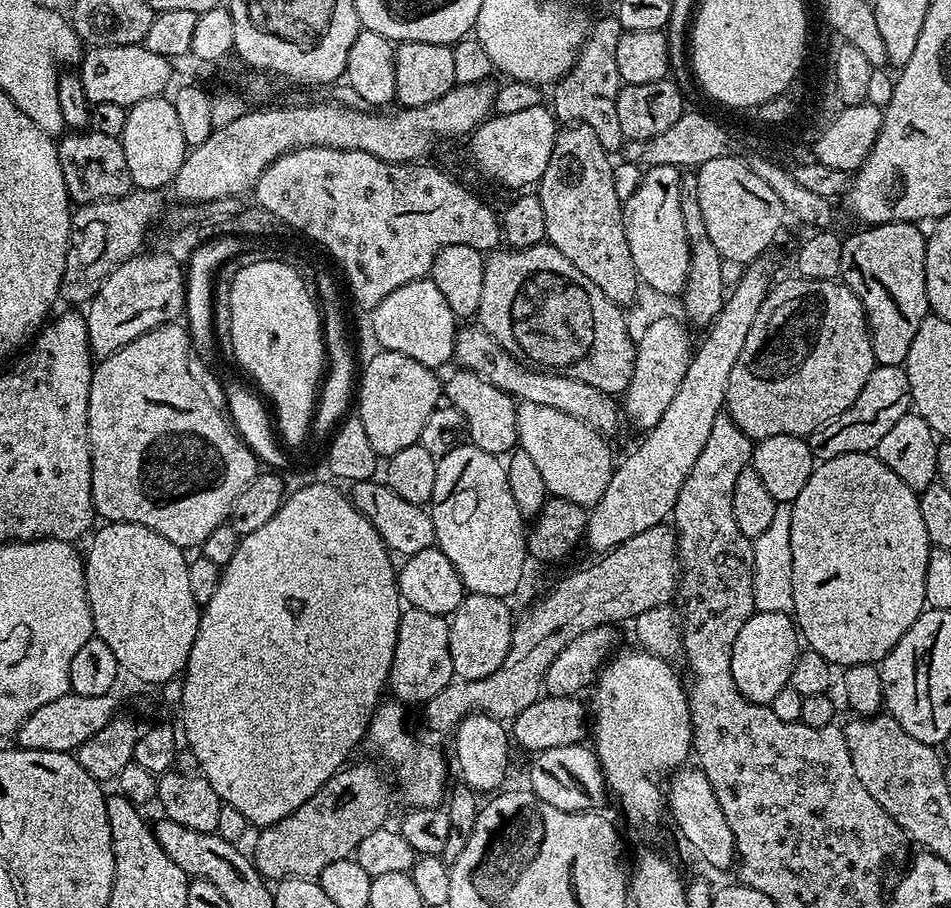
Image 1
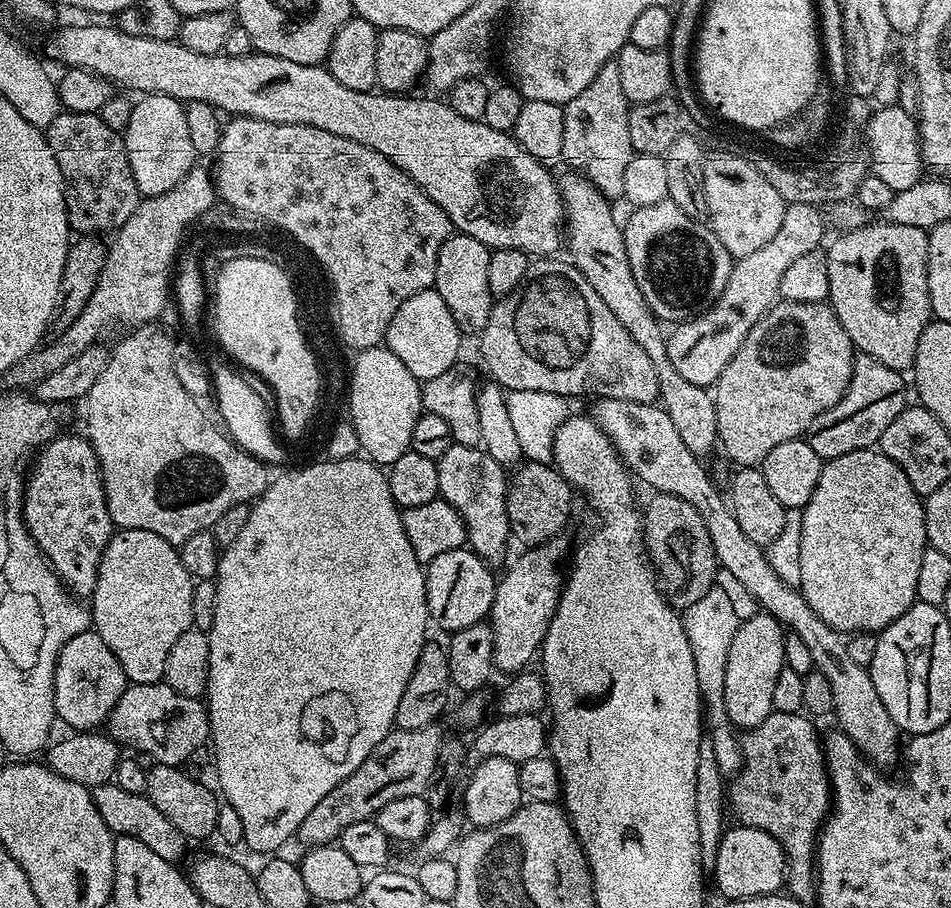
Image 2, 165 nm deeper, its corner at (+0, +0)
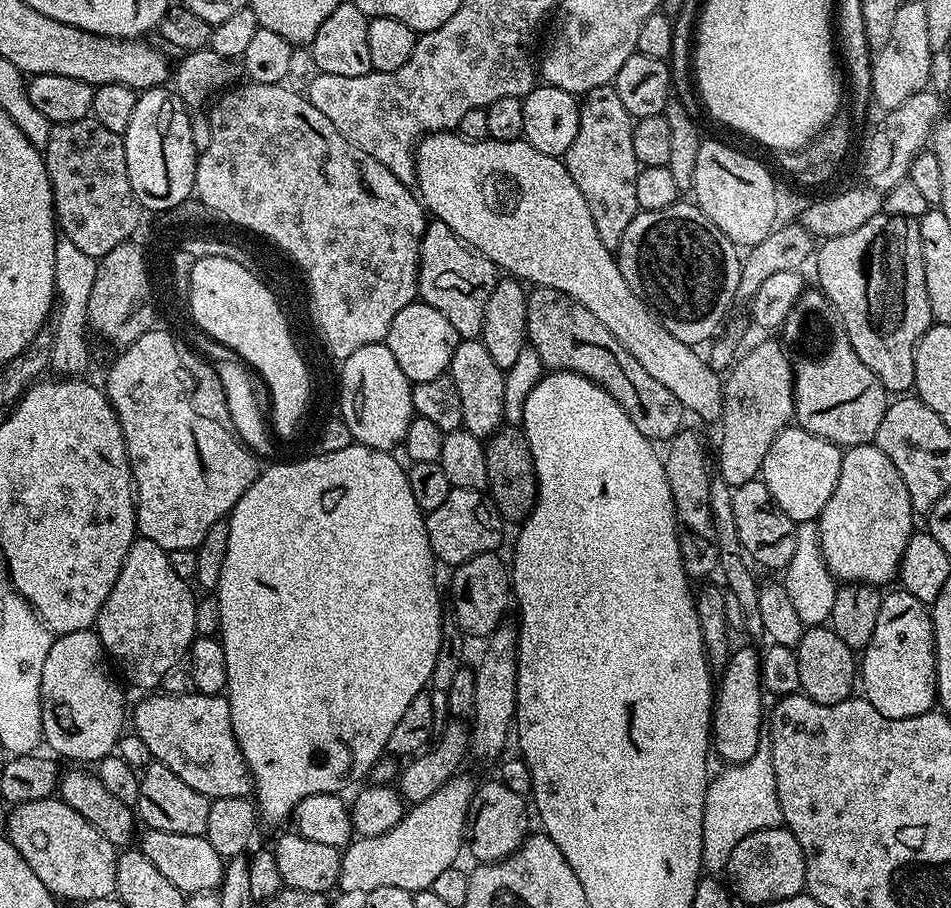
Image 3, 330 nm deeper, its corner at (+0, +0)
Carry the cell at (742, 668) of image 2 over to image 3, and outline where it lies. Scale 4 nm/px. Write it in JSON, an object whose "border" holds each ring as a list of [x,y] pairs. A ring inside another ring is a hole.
{"border":[[[740,648],[731,653],[728,665],[724,667],[722,675],[718,680],[718,687],[714,692],[714,707],[712,709],[712,731],[710,733],[710,744],[718,755],[724,759],[725,765],[741,764],[754,754],[761,751],[760,736],[762,740],[762,729],[766,724],[766,693],[760,682],[760,652],[752,648]]]}

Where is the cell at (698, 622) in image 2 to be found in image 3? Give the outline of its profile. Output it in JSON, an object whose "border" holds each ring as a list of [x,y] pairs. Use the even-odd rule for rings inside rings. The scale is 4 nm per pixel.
{"border":[[[761,750],[741,764],[721,767],[721,772],[708,781],[704,809],[702,810],[703,867],[709,873],[720,874],[727,869],[730,854],[742,838],[750,838],[758,830],[779,828],[784,823],[782,806],[778,802],[778,786],[772,773],[772,753]]]}

